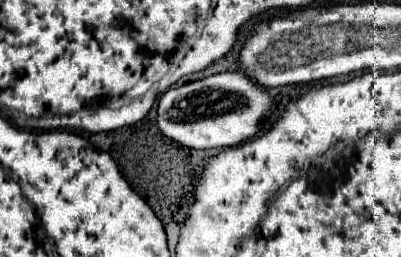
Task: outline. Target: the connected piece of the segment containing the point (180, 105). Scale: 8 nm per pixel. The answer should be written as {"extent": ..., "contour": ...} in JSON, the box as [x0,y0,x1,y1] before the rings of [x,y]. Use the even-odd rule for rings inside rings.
{"extent":[157,72,273,148],"contour":[[[223,72],[167,90],[157,108],[159,130],[187,148],[231,148],[263,130],[263,116],[271,114],[273,98],[239,72]]]}

